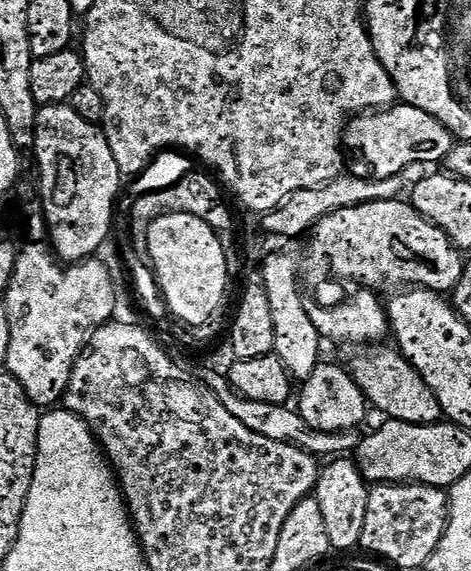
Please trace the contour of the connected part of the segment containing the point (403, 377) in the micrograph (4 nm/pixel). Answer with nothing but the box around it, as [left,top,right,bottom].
[350,345,442,423]

